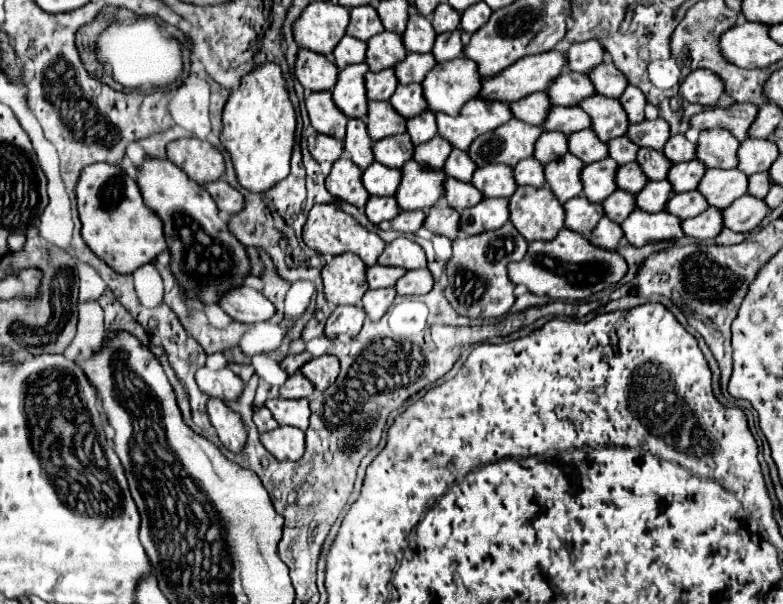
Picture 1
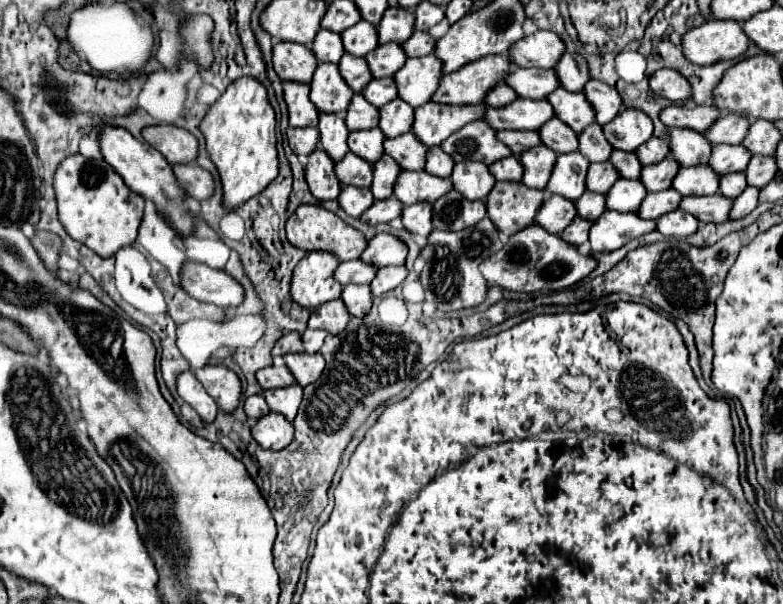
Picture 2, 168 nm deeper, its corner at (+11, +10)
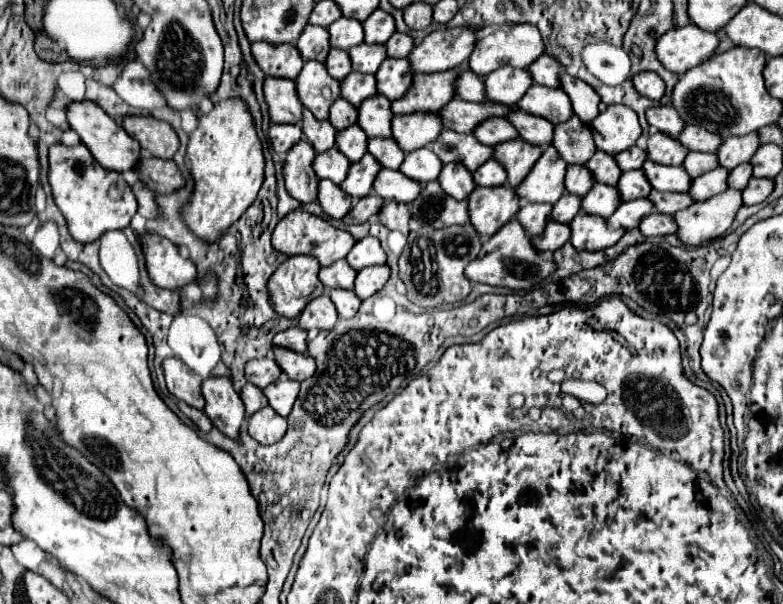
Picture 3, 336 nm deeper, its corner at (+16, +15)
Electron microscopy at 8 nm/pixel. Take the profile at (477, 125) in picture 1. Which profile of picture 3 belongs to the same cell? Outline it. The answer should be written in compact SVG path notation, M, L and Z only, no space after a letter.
M406 113L392 119L392 137L406 153L436 141L442 129L440 113Z

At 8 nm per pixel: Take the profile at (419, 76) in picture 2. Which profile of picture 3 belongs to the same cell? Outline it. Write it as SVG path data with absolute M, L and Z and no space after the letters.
M386 59L376 73L378 93L396 101L396 97L402 97L404 91L408 91L408 85L412 85L412 77L414 71L408 59Z

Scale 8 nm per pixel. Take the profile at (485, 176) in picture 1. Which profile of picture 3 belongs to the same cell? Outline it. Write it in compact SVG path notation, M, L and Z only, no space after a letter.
M460 163L444 165L438 181L440 181L442 189L458 201L468 197L472 193L472 189L476 187L476 183L472 181L472 173L468 173L468 169L464 169L464 165L460 165Z

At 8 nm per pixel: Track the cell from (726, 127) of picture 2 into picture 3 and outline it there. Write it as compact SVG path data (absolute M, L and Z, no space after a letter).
M686 125L678 139L690 151L716 151L722 145L720 133L708 133L706 129L696 129L696 125Z

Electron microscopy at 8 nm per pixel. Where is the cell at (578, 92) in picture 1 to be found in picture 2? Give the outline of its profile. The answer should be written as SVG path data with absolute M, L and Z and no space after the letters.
M515 68L511 70L505 80L509 88L515 90L517 96L521 98L531 98L531 100L541 100L551 94L551 90L559 88L557 86L557 76L553 70L521 70Z

